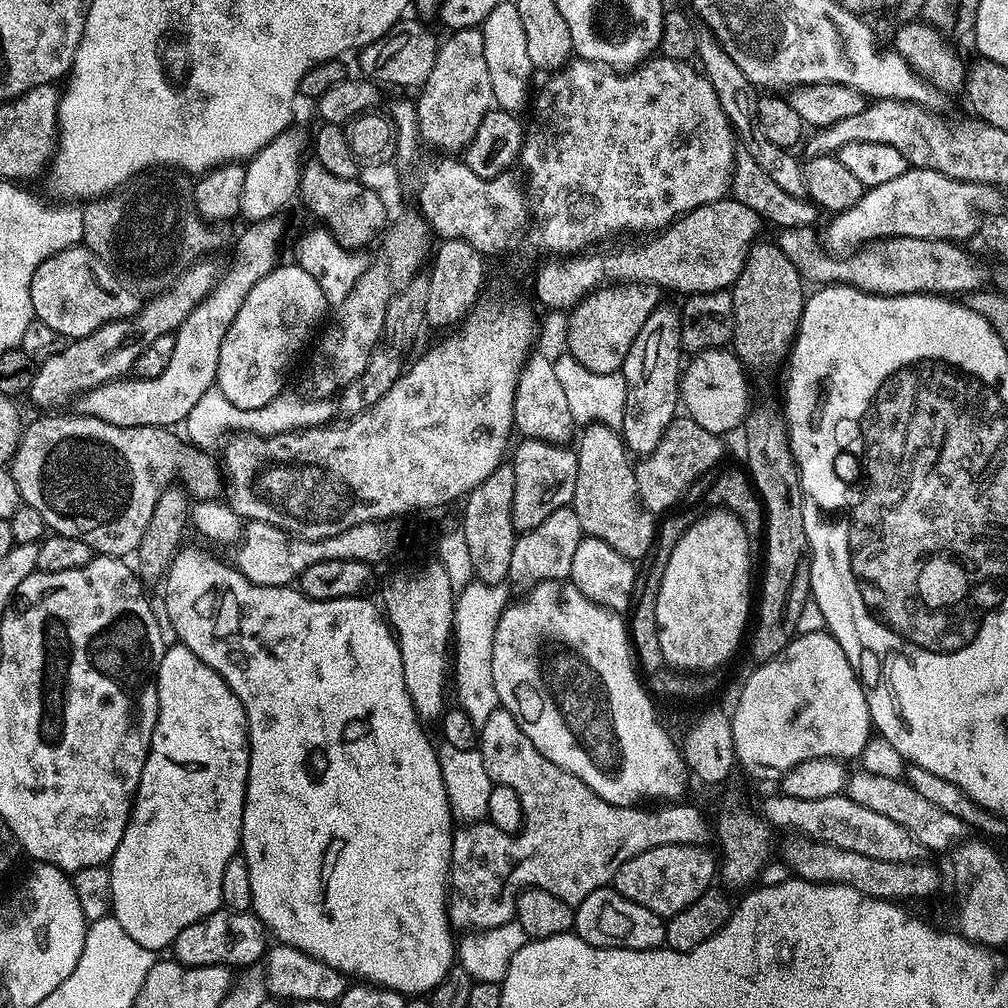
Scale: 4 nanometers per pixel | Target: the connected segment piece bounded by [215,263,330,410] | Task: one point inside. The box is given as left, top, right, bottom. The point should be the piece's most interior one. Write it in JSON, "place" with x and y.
{"place":[261,342]}

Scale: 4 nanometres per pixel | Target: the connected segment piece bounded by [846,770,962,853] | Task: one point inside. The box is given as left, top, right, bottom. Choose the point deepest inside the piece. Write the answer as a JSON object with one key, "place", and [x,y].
{"place":[889,795]}

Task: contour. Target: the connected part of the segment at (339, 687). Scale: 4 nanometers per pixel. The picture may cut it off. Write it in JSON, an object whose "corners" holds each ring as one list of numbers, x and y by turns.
{"corners":[[181,547,172,558,166,575,163,577,164,582,164,603,162,609,172,620,174,630,177,631,179,643,186,645,187,648,195,654,206,666,210,666,218,673,223,680,234,690,234,694,242,702,242,706,248,715,248,785,246,786,246,798,244,799,244,817,242,818,242,834,240,835,240,852,246,862,246,870,250,878,250,894,252,895,251,911,260,921,263,922,265,929,269,933,276,935,275,939,281,944,288,944,291,948,296,948,299,952,324,964,327,968,339,972,345,978,351,978,353,981,363,982,368,986,385,988,389,992,399,992,405,998,420,998,425,994,431,993,433,988,448,977,449,972,453,971,454,961,458,956,458,948,454,943,454,929,448,918,448,902,450,899,450,873,452,871,452,811,446,798,446,786,442,782,442,770,438,766,436,757,436,744,434,740,424,733,422,720,417,715,415,707,412,705,410,694,407,692,406,681,403,677,402,654,397,644,397,638,392,628,379,616,372,616,368,608,364,608,363,599,352,597,346,600,312,600,308,596,303,596,295,587,285,586,282,588,271,588,261,584,251,584,247,578,240,573,239,568,231,563,223,564,216,556,211,556,208,552,203,552,200,548]]}

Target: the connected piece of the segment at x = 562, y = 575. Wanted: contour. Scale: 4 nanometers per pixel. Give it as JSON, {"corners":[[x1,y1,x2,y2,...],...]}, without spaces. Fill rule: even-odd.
{"corners":[[559,508,542,522,542,526,534,526,528,532,517,535,516,544,510,554,510,570,507,583,513,589,526,588,532,590,545,582,564,582,571,577,574,550,578,550,578,542,582,538,578,514,571,508]]}

